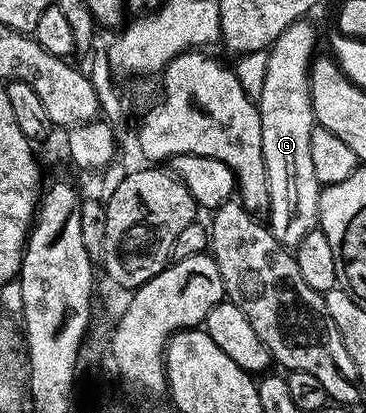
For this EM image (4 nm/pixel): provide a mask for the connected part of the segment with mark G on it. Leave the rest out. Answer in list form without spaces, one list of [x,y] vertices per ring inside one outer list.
[[[308,19],[295,21],[267,50],[267,78],[263,78],[263,90],[256,97],[257,113],[261,116],[263,130],[263,162],[267,166],[267,186],[269,187],[269,211],[267,227],[269,233],[290,250],[296,249],[305,235],[318,227],[319,198],[322,185],[315,178],[315,165],[311,163],[311,130],[315,126],[313,103],[309,93],[309,69],[315,59],[317,32],[309,25]]]

